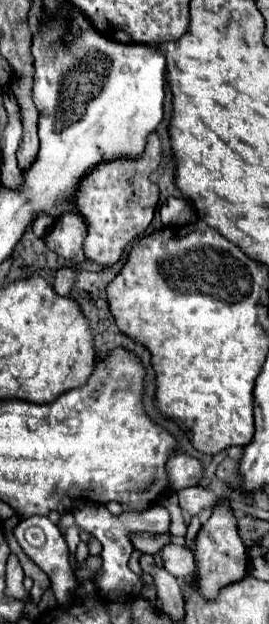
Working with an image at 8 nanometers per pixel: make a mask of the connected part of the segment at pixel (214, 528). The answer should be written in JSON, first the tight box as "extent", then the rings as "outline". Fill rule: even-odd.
{"extent":[193,503,247,599],"outline":[[[219,503],[213,507],[211,517],[203,523],[203,527],[197,533],[193,555],[197,559],[195,585],[207,599],[217,597],[223,585],[239,581],[247,575],[247,549],[239,537],[239,527],[233,509],[227,503]]]}

